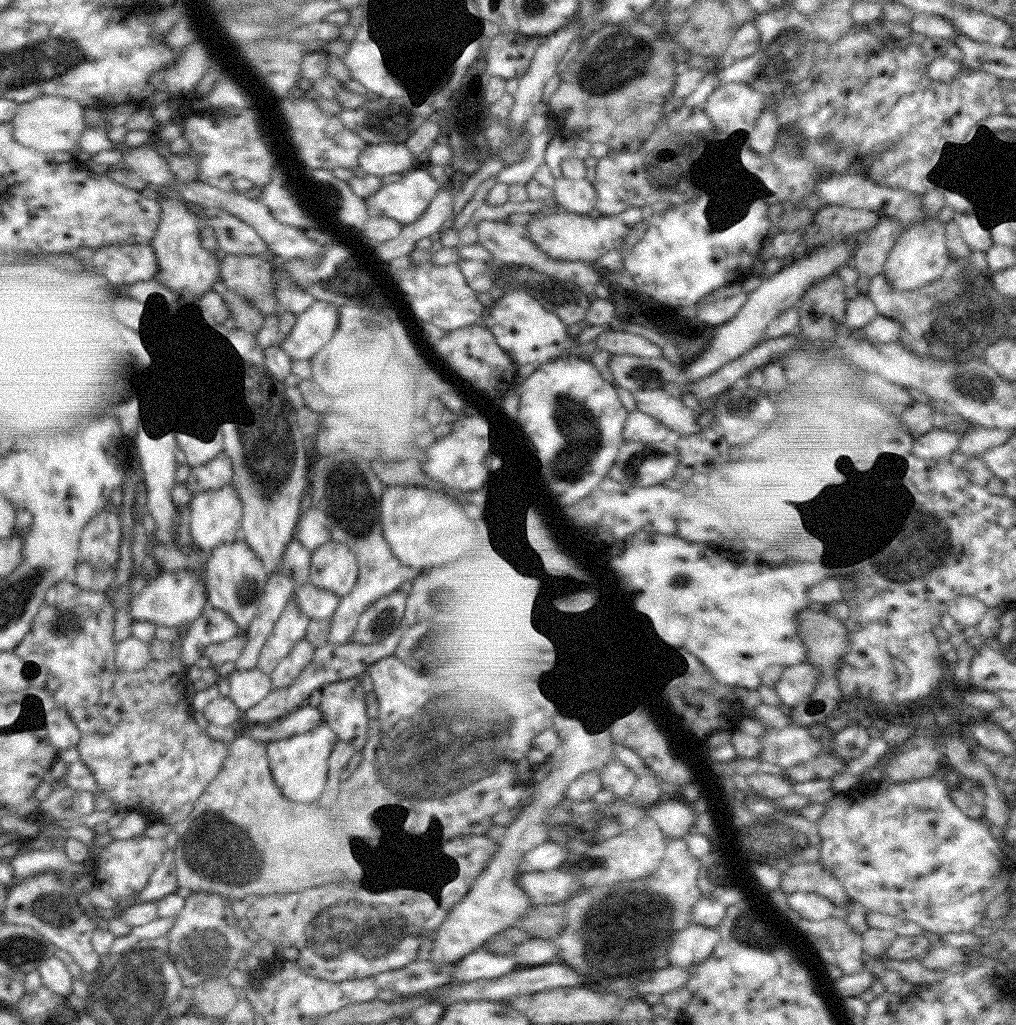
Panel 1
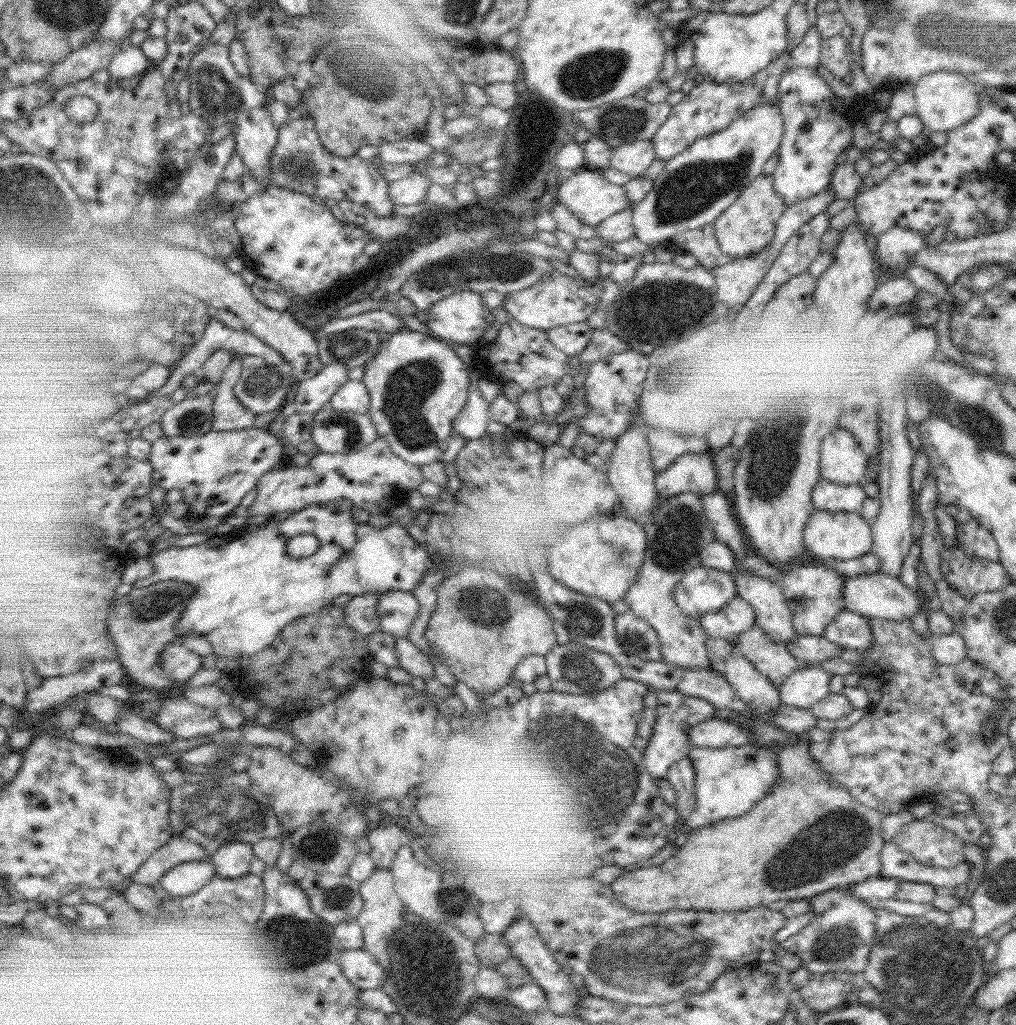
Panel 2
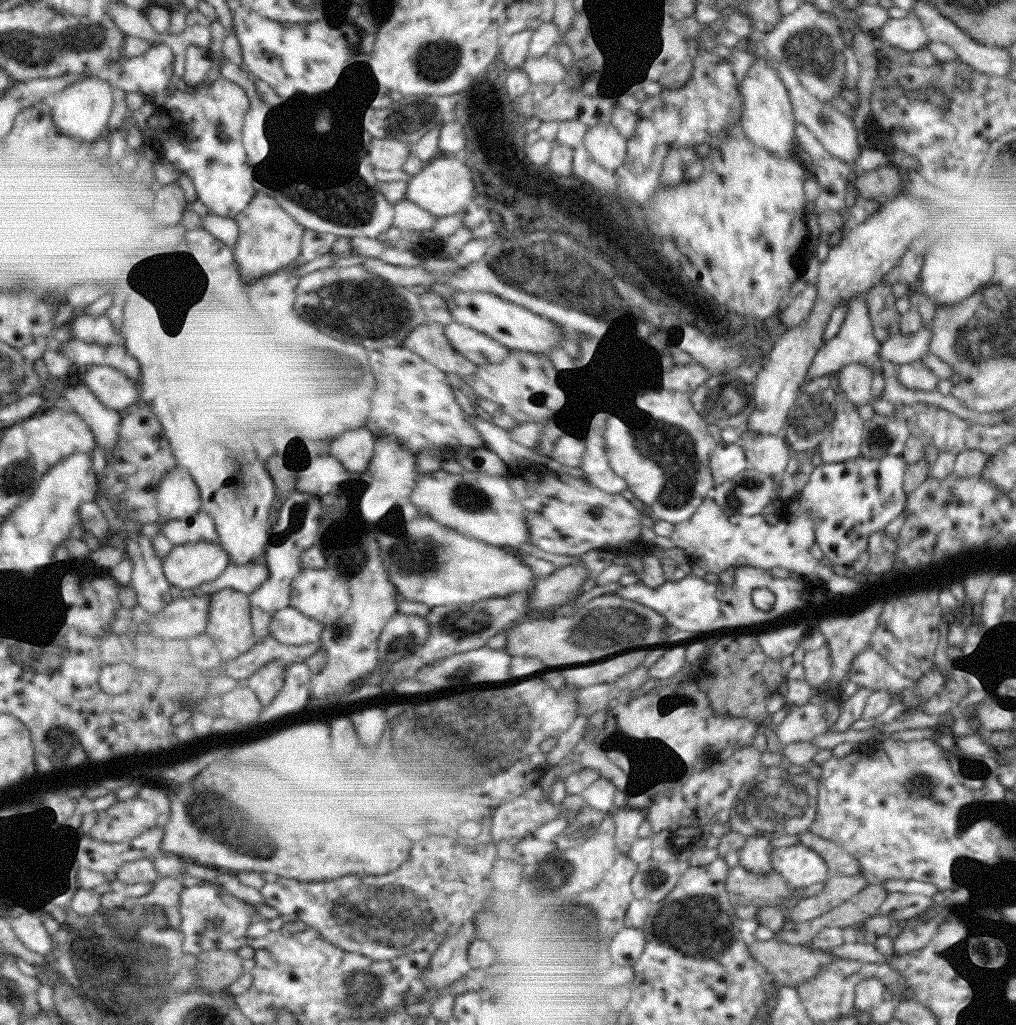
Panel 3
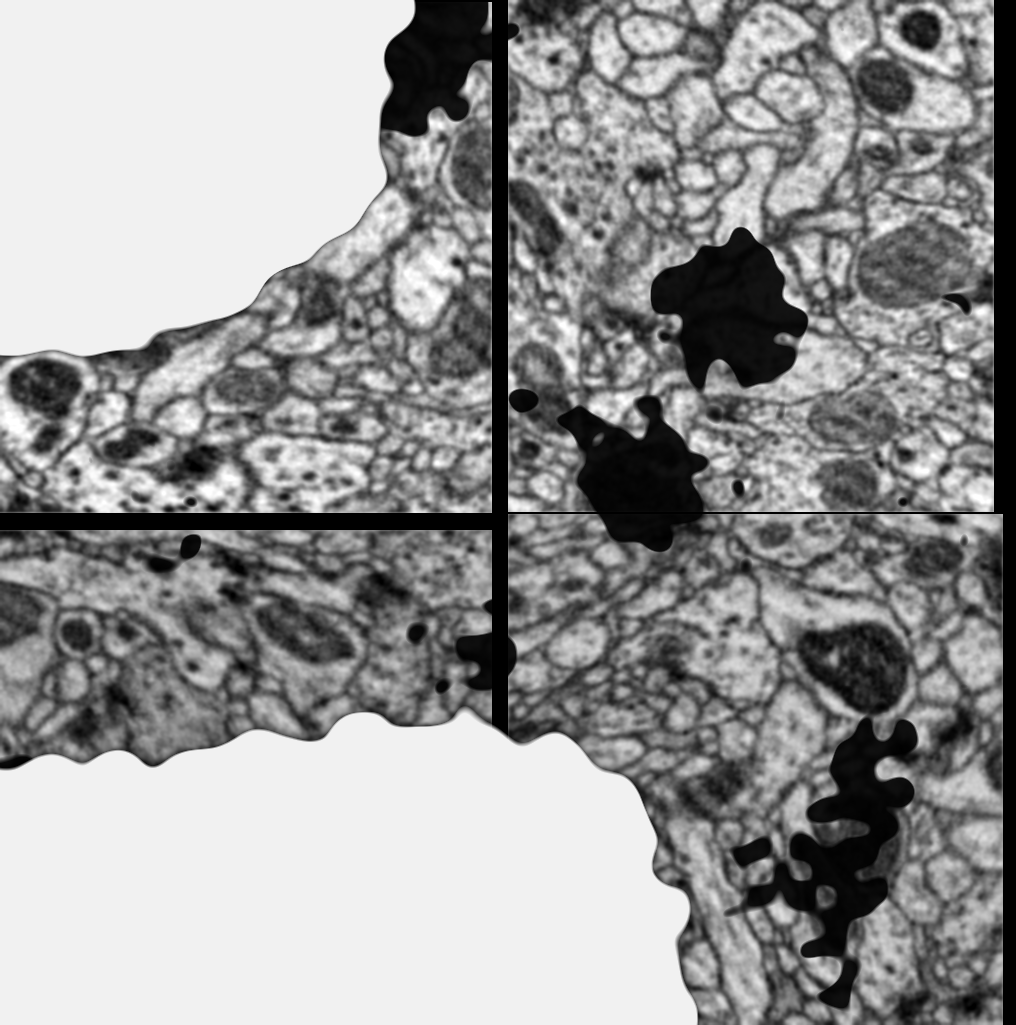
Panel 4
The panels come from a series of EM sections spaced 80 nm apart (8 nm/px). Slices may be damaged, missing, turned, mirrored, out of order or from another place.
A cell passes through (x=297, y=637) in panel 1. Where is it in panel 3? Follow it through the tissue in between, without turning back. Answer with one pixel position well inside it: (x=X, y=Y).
(x=267, y=681)

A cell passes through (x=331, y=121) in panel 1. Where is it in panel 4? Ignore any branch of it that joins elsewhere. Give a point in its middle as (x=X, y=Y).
(x=840, y=574)

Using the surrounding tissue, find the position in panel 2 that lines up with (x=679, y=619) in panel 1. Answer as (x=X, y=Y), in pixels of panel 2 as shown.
(x=304, y=584)

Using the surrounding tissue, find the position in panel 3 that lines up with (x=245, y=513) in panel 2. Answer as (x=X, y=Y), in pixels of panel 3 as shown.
(x=810, y=563)

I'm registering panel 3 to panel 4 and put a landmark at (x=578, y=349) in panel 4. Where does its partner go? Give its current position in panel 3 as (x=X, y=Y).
(x=81, y=797)

